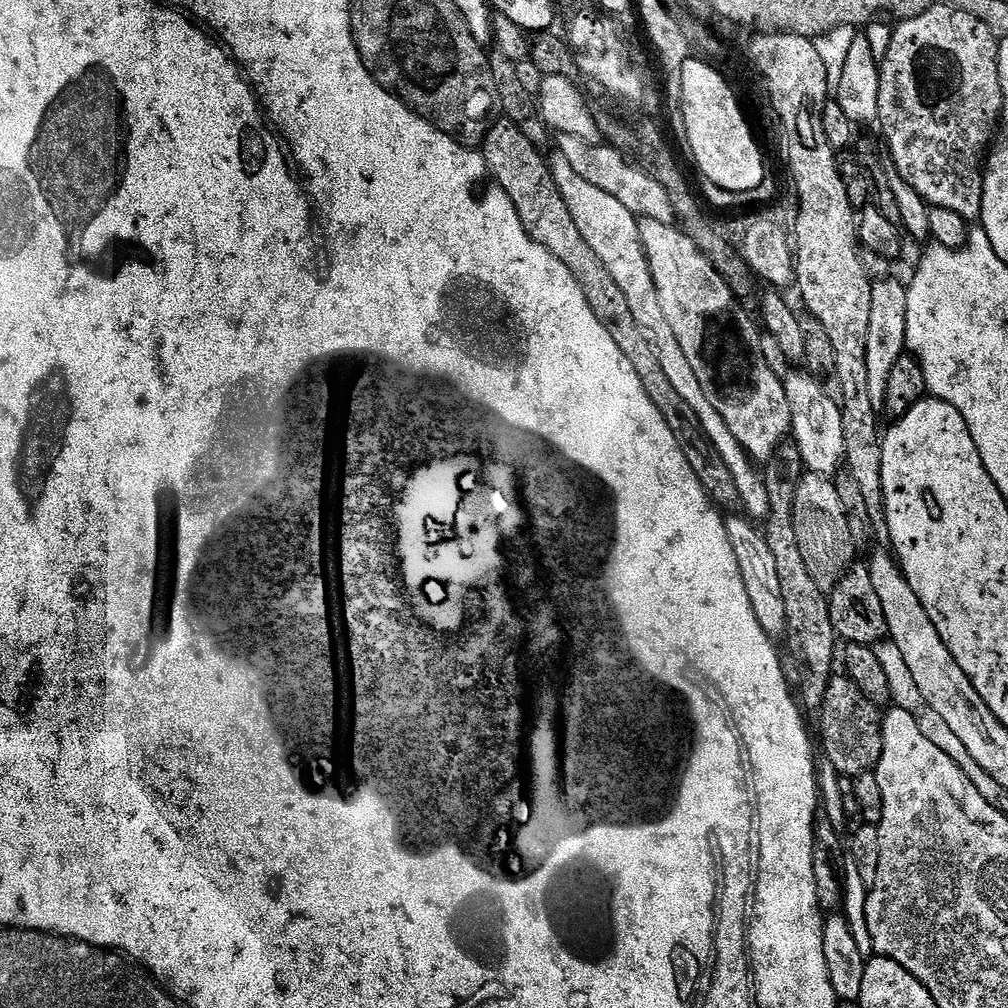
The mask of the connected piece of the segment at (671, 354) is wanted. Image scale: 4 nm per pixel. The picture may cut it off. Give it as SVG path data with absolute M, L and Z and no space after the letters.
M559 150L553 151L550 156L552 177L570 210L570 218L574 218L574 226L582 230L582 238L590 242L594 254L602 258L606 270L610 270L610 276L614 282L618 282L618 288L622 294L626 294L626 302L630 302L630 314L638 318L645 332L652 337L657 352L660 353L660 361L664 368L682 368L686 365L686 354L682 354L682 346L678 346L678 338L674 338L674 330L670 330L670 322L662 310L662 302L658 302L658 290L654 286L654 278L650 274L648 257L644 254L644 247L640 241L640 225L638 217L626 210L614 194L608 194L606 190L600 190L594 186L594 182L586 182L574 166L566 160L566 154Z

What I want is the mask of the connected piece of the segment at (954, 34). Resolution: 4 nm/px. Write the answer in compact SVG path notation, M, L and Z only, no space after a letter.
M946 2L933 3L932 7L925 12L919 12L917 16L907 17L908 36L892 36L888 40L888 49L884 52L884 60L879 65L880 89L878 90L878 127L884 131L884 140L888 143L887 155L892 157L896 168L902 178L910 184L931 207L946 207L956 212L967 222L976 222L980 219L980 207L982 206L982 194L984 193L984 168L982 165L986 160L986 153L990 148L990 141L993 139L992 127L1000 116L1006 104L1006 98L1002 94L1002 82L1000 81L1000 45L997 33L993 32L978 18L974 18L969 12L961 8L952 8Z

